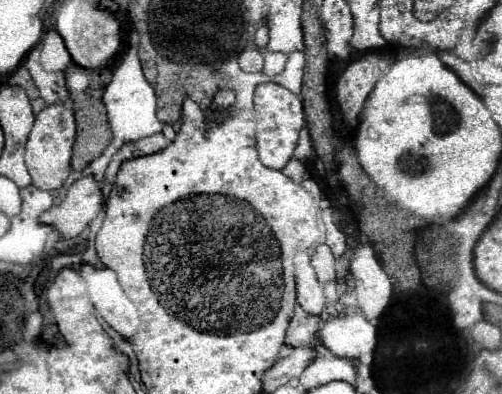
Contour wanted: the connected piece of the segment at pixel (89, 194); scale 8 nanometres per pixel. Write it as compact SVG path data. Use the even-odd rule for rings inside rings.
M91 177L77 179L63 201L41 213L39 223L51 225L61 239L73 239L85 231L85 227L101 211L101 191L99 183Z

